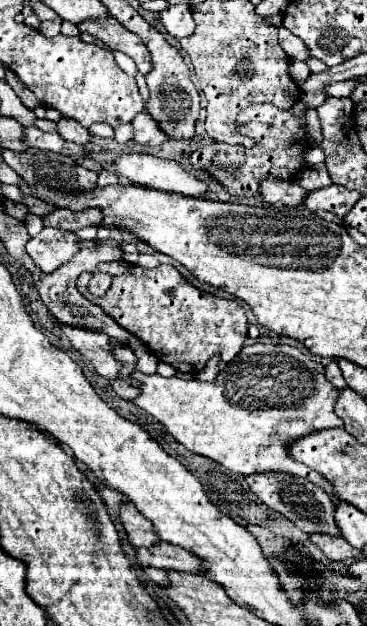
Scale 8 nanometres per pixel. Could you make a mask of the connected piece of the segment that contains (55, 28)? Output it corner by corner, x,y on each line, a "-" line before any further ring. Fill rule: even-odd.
54,18
54,20
50,20
50,22
42,22
38,30
40,30
44,36
56,36
56,34
60,32
60,24
62,24
62,18

